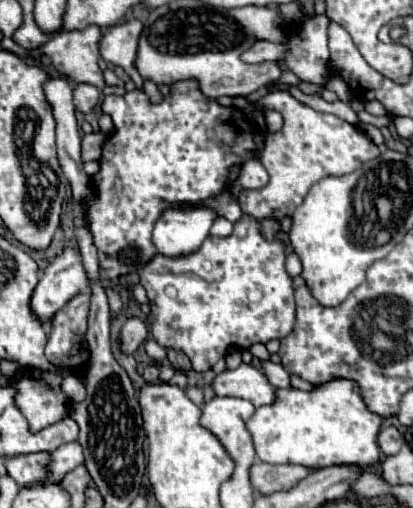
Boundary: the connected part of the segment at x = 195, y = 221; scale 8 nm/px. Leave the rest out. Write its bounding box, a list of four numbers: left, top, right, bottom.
[153,208,217,256]

